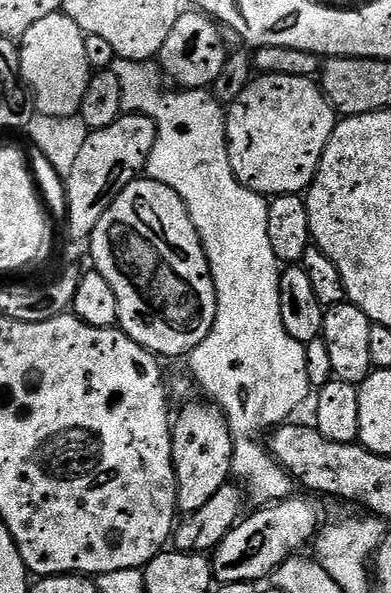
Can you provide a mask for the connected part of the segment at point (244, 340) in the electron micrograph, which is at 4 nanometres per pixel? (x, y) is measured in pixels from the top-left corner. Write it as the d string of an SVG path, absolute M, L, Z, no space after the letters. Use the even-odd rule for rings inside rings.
M118 59L114 61L112 70L119 79L123 111L126 114L144 113L152 117L157 124L155 147L151 151L147 166L148 180L171 187L183 199L191 215L191 223L195 223L201 236L209 270L215 283L215 323L207 339L203 339L203 343L199 343L199 347L195 347L192 353L188 354L189 369L193 372L194 379L201 384L202 391L206 393L204 396L216 402L225 418L229 420L229 429L233 433L233 473L245 480L244 488L247 490L248 500L250 497L251 500L258 501L256 504L261 507L283 501L294 492L295 482L284 467L277 464L277 460L273 458L263 441L260 441L260 437L264 438L267 431L286 424L292 418L289 416L308 397L310 400L311 386L305 370L305 346L291 339L291 335L287 335L287 327L283 327L279 303L283 269L275 251L271 251L271 238L267 236L269 201L255 190L243 187L239 179L235 179L231 171L229 142L225 139L227 113L223 105L221 109L220 103L212 97L212 92L204 89L181 89L173 91L177 93L161 93L163 74L153 61Z

